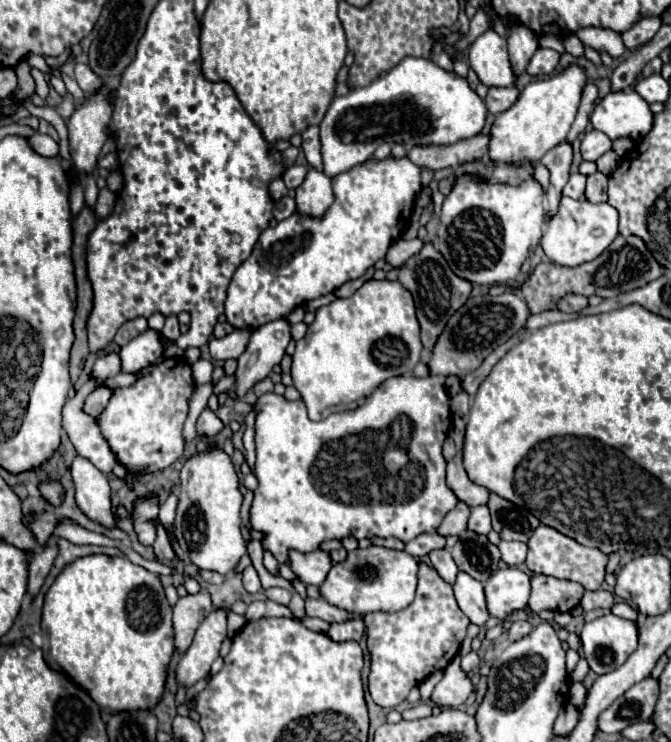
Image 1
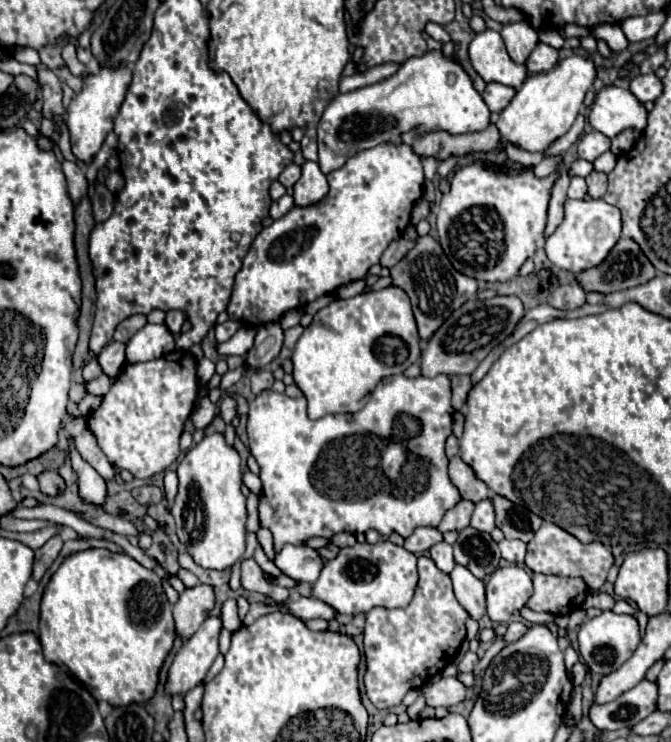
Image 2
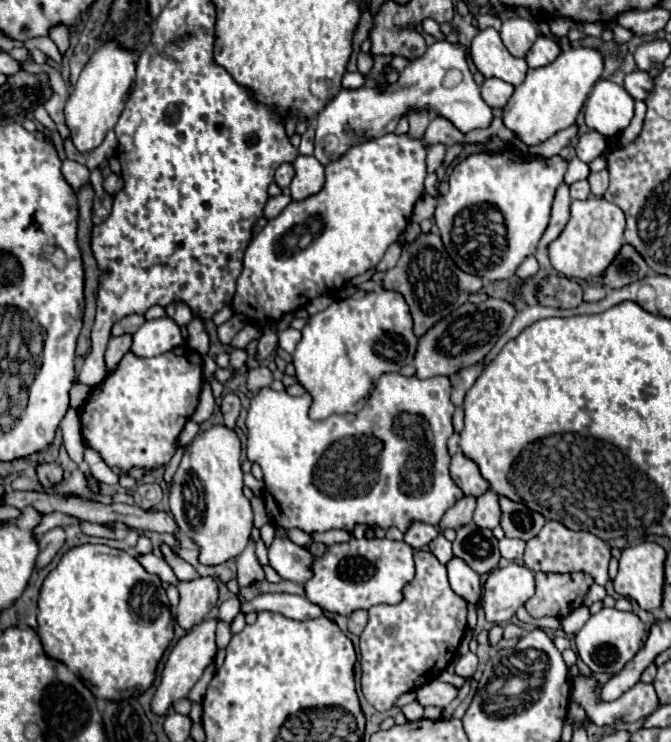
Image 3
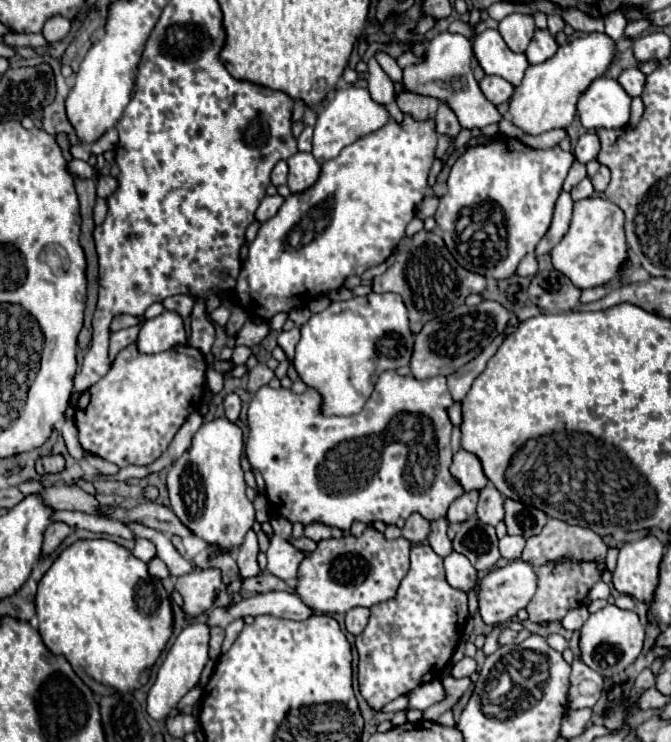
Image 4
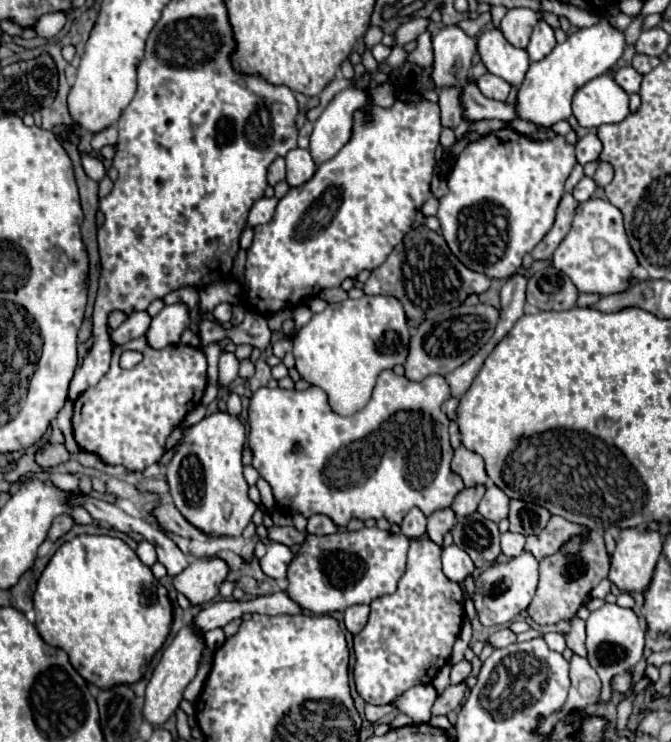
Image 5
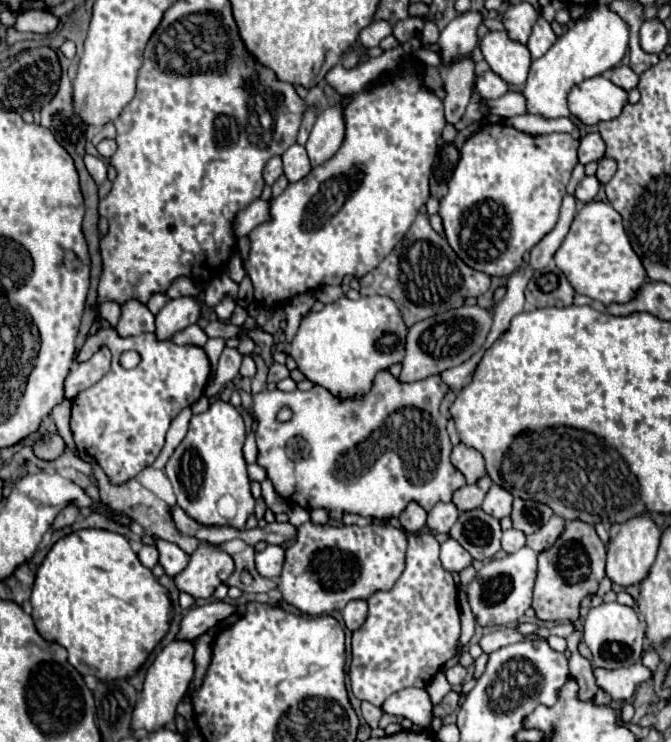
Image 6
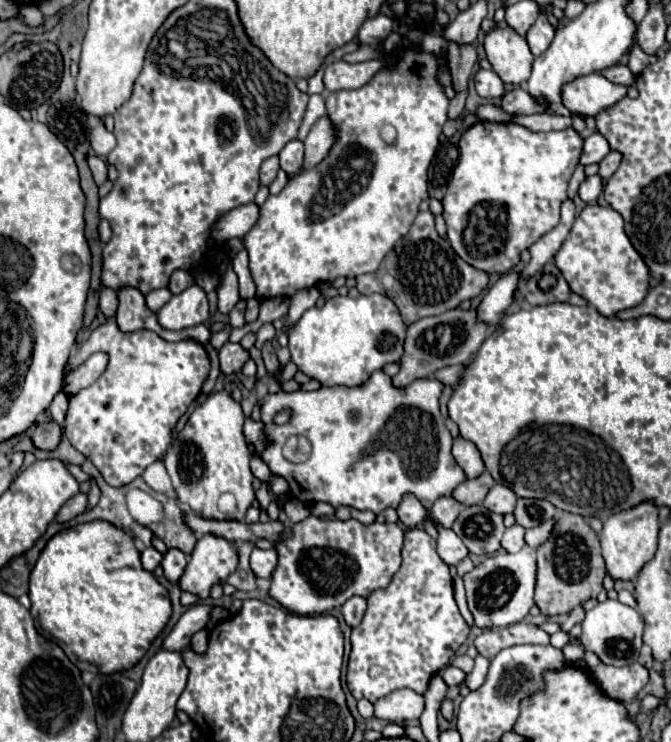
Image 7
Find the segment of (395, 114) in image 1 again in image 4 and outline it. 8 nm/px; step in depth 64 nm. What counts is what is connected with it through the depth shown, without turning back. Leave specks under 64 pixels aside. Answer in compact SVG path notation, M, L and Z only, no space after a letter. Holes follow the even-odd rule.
M440 32L434 36L434 40L428 42L426 48L426 60L406 66L404 68L404 88L424 94L424 96L434 96L438 100L448 100L448 104L452 104L452 110L456 112L462 128L484 128L488 124L500 122L502 114L498 110L496 104L492 104L490 100L486 100L486 96L482 94L478 82L472 76L470 70L470 60L472 60L472 42L462 36L462 34L450 34ZM356 86L338 88L316 120L312 136L314 158L318 160L318 164L336 158L344 146L352 144L352 140L358 140L360 136L366 136L368 132L374 132L376 128L380 128L380 124L384 124L384 120L390 120L390 114L386 112L384 106L376 104L370 98L370 92L366 88L356 88Z

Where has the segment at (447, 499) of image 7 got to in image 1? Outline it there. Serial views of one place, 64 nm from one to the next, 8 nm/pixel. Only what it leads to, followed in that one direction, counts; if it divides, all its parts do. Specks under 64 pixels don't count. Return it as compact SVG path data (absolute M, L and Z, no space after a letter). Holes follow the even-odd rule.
M450 548L432 550L428 556L430 556L430 560L432 560L432 566L438 570L438 574L440 574L448 584L454 584L458 568L456 568L456 564L454 564L454 560L452 560Z

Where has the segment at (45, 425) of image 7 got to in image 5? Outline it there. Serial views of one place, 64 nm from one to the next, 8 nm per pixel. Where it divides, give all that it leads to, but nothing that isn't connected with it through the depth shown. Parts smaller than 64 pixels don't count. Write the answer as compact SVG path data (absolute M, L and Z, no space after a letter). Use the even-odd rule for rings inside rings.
M48 444L46 448L36 452L36 462L40 466L44 466L44 468L52 468L52 466L56 466L60 462L66 462L68 458L70 458L70 454L64 448L64 444Z

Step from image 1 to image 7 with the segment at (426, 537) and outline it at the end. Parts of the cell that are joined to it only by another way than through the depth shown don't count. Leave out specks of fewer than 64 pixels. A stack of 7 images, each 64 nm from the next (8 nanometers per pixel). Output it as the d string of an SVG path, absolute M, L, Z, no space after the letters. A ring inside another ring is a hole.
M404 494L398 508L396 508L396 512L398 512L398 518L402 520L402 524L406 528L420 526L424 522L426 514L428 514L426 508L418 502L418 498L414 494Z

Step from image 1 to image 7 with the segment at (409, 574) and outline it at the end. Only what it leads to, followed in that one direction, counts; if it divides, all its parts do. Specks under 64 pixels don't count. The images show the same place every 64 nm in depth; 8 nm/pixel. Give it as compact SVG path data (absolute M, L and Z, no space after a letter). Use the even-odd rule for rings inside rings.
M310 514L274 544L278 566L270 576L268 594L286 610L304 616L338 608L354 594L366 598L376 588L386 588L392 572L400 568L402 538L404 530L398 524L372 522L366 526L354 518L338 520Z

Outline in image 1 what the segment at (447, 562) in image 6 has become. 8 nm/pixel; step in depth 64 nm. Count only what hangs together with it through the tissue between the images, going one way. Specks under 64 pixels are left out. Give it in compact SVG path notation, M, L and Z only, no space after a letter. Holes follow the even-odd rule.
M458 572L454 582L454 596L460 610L470 618L470 622L482 626L490 616L484 604L484 586L466 572Z

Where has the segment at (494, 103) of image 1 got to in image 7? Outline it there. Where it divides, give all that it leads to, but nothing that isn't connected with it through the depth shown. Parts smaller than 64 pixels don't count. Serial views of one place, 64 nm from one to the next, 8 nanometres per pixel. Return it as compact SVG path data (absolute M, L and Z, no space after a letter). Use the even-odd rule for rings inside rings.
M480 68L474 74L474 86L482 98L500 98L504 94L504 84L494 70Z

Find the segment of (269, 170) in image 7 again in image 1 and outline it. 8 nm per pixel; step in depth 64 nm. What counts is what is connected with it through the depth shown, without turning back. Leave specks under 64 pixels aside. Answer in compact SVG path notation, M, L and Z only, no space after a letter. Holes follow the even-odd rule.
M292 164L290 168L286 168L286 172L282 174L282 180L284 180L286 188L290 188L290 190L298 188L302 184L302 180L304 180L306 170L308 170L306 166L298 166L298 164Z

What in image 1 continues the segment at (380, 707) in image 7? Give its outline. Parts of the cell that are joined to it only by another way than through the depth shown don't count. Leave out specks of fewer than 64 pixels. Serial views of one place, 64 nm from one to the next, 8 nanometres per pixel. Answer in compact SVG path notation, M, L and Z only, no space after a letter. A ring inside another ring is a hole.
M456 655L448 668L444 670L444 678L436 684L430 700L436 706L442 708L458 708L460 704L466 702L466 698L470 696L470 692L474 690L470 678L466 676L466 672L460 668L461 658Z

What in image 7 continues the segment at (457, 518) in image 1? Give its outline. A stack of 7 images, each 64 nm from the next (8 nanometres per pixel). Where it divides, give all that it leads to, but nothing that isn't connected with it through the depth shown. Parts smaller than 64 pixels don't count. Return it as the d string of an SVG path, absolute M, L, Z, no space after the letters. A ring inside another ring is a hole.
M482 472L482 476L472 478L472 480L464 480L454 492L452 496L456 496L456 500L460 500L464 506L468 504L480 504L488 490L494 486L494 478L488 472Z

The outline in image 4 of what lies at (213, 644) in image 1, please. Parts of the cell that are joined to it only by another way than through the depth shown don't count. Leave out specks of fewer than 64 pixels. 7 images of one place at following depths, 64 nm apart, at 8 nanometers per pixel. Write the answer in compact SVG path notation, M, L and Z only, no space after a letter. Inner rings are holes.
M192 624L192 626L186 626L178 634L178 638L174 640L172 648L168 650L168 654L156 674L156 680L148 692L146 712L150 714L150 718L166 720L168 714L172 712L172 708L176 708L176 704L180 702L180 698L200 680L200 674L208 662L208 638L210 638L208 624Z

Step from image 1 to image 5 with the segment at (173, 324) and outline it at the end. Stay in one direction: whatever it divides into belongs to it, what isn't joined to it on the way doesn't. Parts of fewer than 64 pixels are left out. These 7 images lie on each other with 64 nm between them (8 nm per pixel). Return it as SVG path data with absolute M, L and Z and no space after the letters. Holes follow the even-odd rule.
M182 286L174 292L170 292L168 296L164 296L166 304L176 304L176 302L184 302L188 304L188 308L194 308L198 304L198 288L194 286Z

